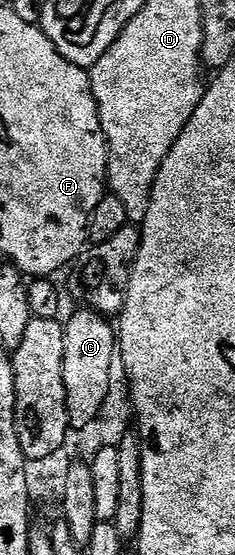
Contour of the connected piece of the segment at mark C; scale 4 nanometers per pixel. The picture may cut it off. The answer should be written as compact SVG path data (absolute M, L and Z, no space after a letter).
M87 307L77 308L77 313L73 315L64 325L64 338L66 339L66 355L64 356L64 378L66 379L66 407L68 408L68 424L73 430L79 431L86 427L94 419L102 408L102 403L106 403L107 391L110 388L110 363L113 362L114 351L118 347L118 333L114 328L113 322L102 313L96 313L93 309Z

